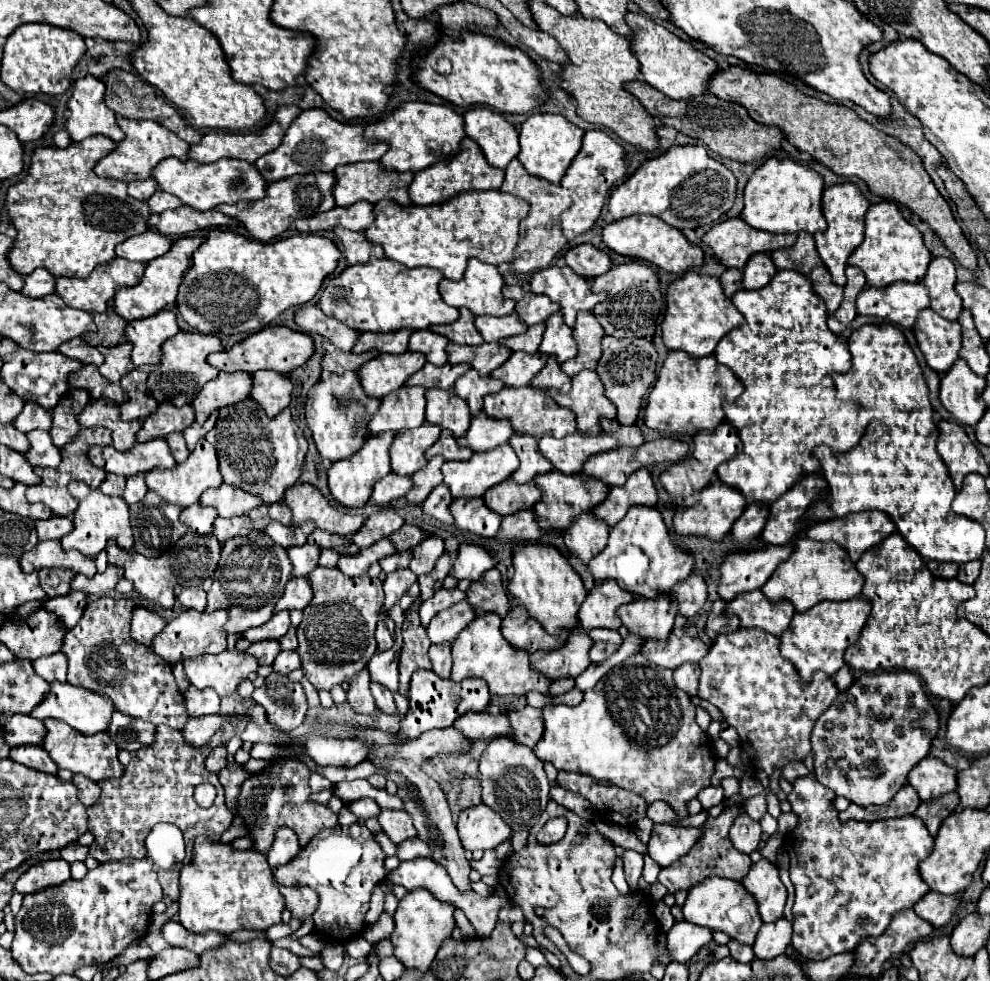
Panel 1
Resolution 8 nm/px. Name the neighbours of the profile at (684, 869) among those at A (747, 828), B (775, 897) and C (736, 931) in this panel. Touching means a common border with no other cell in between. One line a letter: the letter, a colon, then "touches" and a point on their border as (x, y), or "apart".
A: touches (730, 839)
B: touches (747, 872)
C: touches (713, 876)

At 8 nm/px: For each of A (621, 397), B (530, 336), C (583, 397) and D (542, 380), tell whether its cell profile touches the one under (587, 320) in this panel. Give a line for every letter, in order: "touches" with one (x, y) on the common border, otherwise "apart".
A: touches (601, 352)
B: apart
C: touches (582, 371)
D: touches (564, 372)

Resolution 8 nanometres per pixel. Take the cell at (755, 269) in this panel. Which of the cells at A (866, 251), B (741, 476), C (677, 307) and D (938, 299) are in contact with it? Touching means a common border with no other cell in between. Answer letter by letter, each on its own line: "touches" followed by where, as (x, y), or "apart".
A: apart
B: touches (763, 286)
C: apart
D: apart

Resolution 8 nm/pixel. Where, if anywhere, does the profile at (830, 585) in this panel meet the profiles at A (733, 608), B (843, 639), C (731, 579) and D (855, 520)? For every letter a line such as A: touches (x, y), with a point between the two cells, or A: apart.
A: touches (777, 603)
B: touches (828, 600)
C: touches (778, 565)
D: touches (834, 542)

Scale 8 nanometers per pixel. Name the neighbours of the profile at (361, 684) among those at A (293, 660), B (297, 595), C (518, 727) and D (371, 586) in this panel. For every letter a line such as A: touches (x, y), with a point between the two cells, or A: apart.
A: apart
B: apart
C: apart
D: touches (357, 674)

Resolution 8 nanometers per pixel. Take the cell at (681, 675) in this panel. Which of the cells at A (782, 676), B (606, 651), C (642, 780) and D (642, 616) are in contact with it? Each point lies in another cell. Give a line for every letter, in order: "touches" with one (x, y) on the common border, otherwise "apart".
A: touches (699, 678)
B: apart
C: touches (679, 688)
D: apart

